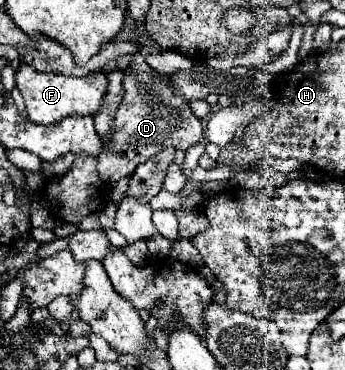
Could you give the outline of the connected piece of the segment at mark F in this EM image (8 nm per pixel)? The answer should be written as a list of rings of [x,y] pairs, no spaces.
[[[22,64],[16,70],[16,84],[24,96],[28,118],[34,124],[54,124],[70,114],[94,116],[102,108],[102,100],[108,90],[108,78],[104,72],[92,72],[88,76],[64,76],[58,72],[38,72],[32,66]]]

